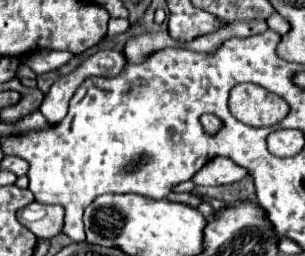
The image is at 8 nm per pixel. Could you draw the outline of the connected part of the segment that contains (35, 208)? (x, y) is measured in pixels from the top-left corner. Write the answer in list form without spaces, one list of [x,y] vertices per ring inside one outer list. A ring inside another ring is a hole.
[[[31,203],[19,213],[19,221],[39,239],[51,239],[63,229],[63,207]]]

